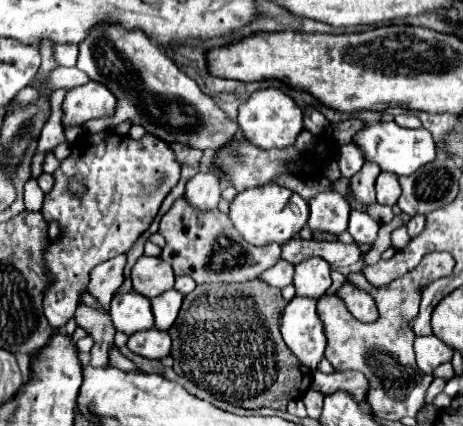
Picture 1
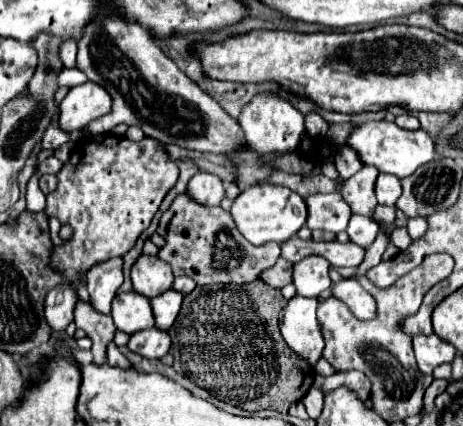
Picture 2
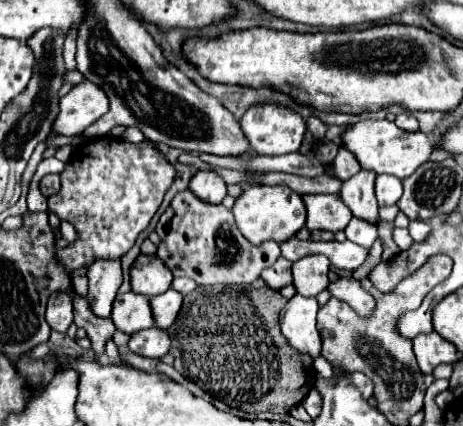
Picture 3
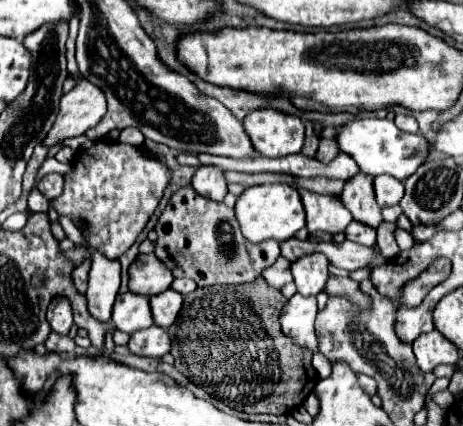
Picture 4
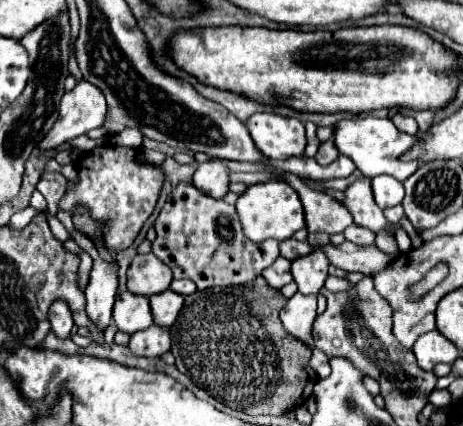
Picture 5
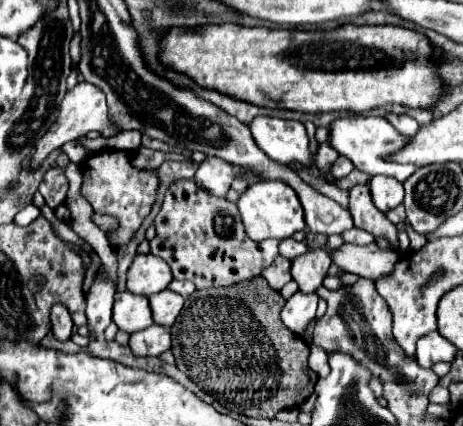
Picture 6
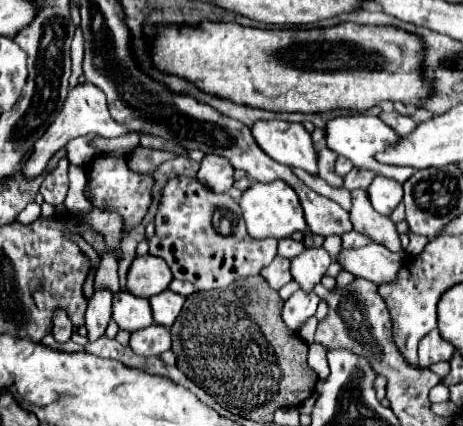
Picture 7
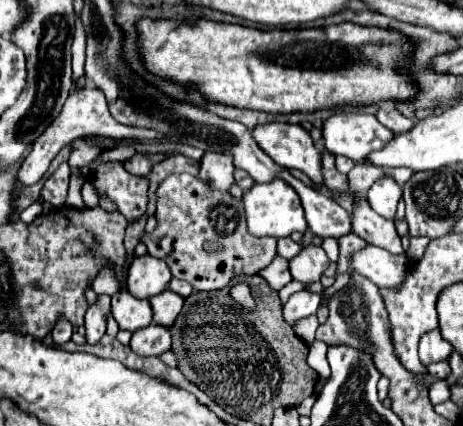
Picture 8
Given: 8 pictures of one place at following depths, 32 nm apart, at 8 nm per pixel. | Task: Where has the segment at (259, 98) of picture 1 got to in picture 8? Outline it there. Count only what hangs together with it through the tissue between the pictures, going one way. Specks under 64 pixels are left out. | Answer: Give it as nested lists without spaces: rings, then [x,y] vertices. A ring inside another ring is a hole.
[[[272,122],[256,126],[252,132],[256,144],[284,168],[302,170],[314,184],[324,186],[322,178],[322,154],[312,142],[310,134],[300,124]]]

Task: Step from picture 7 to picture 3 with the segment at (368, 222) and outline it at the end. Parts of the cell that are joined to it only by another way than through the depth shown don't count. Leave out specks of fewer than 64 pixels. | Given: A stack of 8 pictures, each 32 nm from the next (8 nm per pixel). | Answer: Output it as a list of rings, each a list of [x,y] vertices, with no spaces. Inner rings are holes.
[[[360,170],[356,176],[342,184],[340,198],[352,210],[352,214],[360,220],[368,220],[370,224],[378,224],[378,202],[374,196],[374,178],[376,174],[368,170]]]

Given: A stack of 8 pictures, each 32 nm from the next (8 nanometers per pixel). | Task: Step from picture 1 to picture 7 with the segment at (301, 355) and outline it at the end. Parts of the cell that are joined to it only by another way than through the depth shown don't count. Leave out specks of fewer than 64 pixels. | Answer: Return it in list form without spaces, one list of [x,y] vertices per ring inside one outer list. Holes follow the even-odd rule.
[[[304,290],[294,292],[286,300],[284,310],[282,310],[282,318],[284,318],[286,326],[292,330],[298,330],[306,318],[314,316],[318,302],[320,302],[320,298],[314,292],[304,292]]]

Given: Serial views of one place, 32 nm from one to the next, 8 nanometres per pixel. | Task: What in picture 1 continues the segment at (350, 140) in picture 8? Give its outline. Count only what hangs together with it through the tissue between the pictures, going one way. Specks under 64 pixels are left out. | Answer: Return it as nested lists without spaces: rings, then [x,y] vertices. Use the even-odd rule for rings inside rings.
[[[378,122],[378,124],[366,124],[360,132],[354,134],[352,142],[362,150],[364,160],[368,154],[376,156],[374,146],[378,146],[378,166],[382,172],[392,172],[396,176],[410,176],[420,166],[432,162],[436,158],[436,142],[432,134],[426,128],[408,130],[398,126],[396,122]]]

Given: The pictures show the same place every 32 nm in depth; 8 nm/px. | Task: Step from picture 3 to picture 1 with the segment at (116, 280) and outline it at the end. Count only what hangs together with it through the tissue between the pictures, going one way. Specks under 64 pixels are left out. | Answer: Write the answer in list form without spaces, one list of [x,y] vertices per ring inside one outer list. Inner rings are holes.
[[[116,256],[100,268],[92,268],[90,272],[90,282],[88,282],[88,292],[98,300],[98,304],[108,312],[108,304],[114,296],[114,292],[122,286],[122,270],[126,264],[126,256]]]

